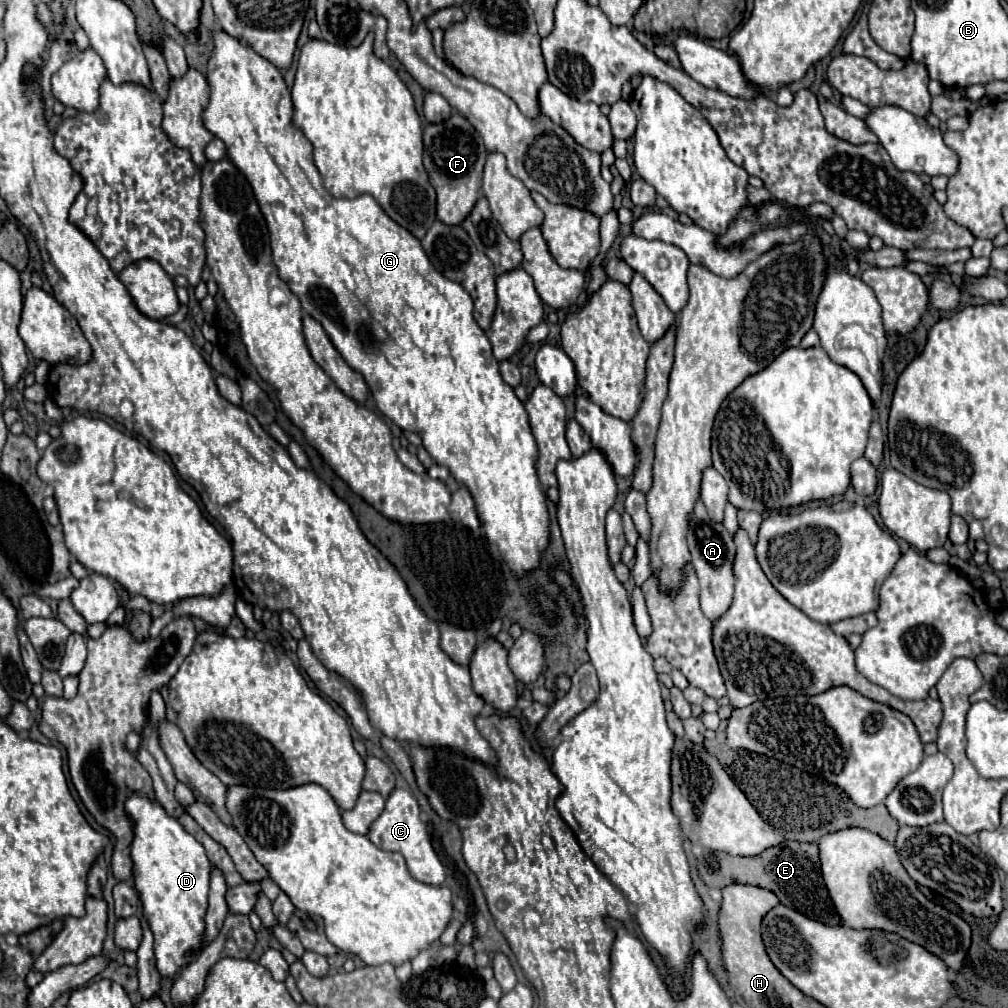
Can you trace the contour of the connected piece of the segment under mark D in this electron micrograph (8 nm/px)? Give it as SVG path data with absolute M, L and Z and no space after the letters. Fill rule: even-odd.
M129 794L125 800L125 814L133 822L133 842L131 842L133 886L141 900L141 916L149 922L149 928L155 938L157 968L161 976L177 978L179 970L185 968L195 958L191 956L191 948L195 948L195 944L199 944L199 936L203 936L203 916L207 912L211 862L207 860L203 846L179 824L177 818L169 816L157 800L139 794Z

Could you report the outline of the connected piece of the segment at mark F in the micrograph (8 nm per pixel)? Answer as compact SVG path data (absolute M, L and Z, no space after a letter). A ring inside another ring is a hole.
M453 114L441 124L427 124L423 130L423 142L423 166L429 174L431 186L437 192L437 218L447 226L459 226L481 196L481 176L487 160L483 140L461 114Z

